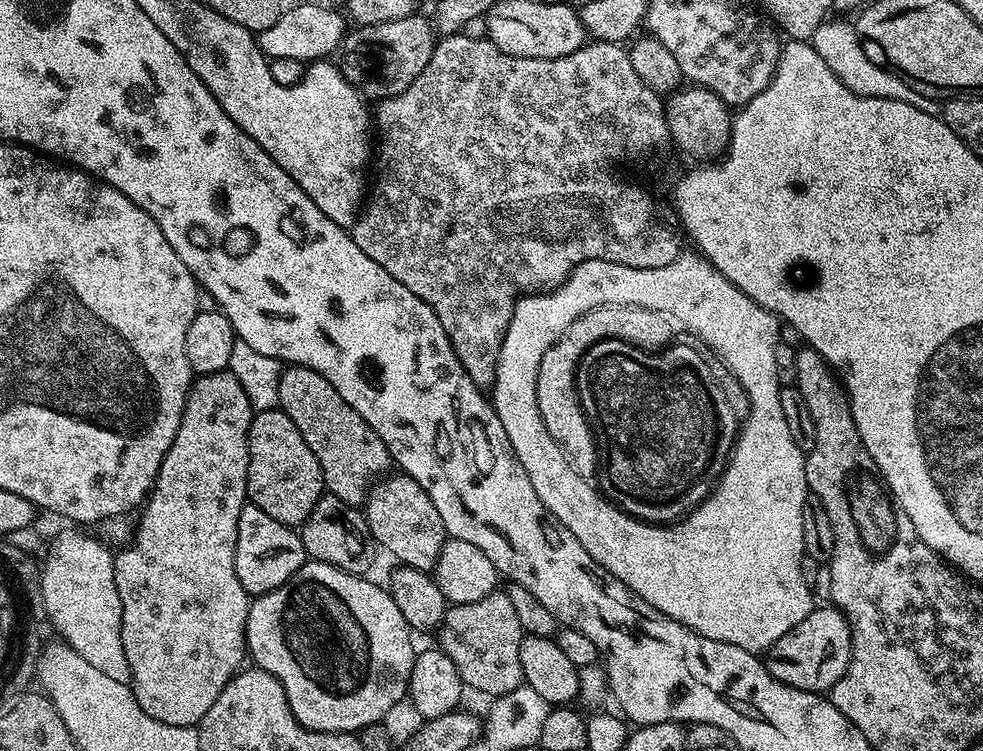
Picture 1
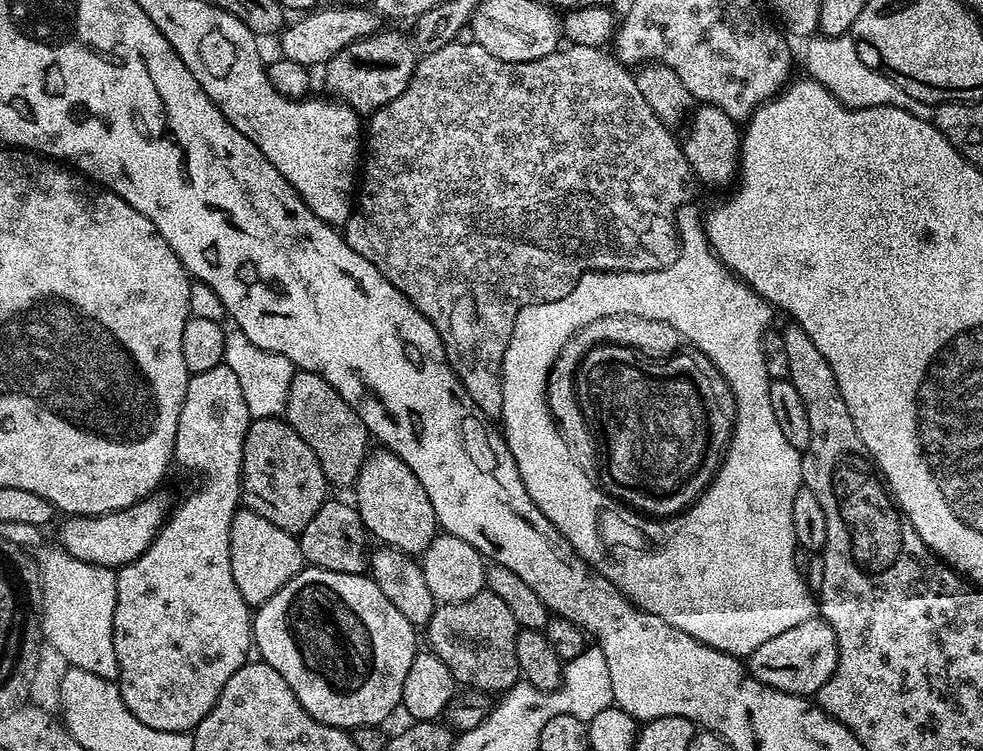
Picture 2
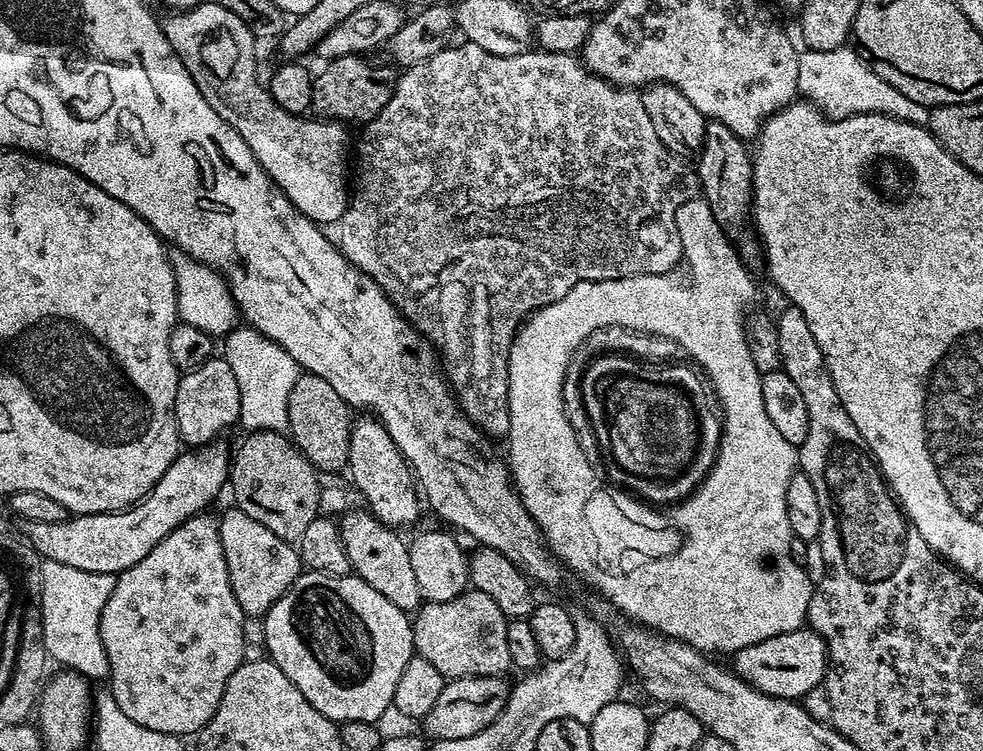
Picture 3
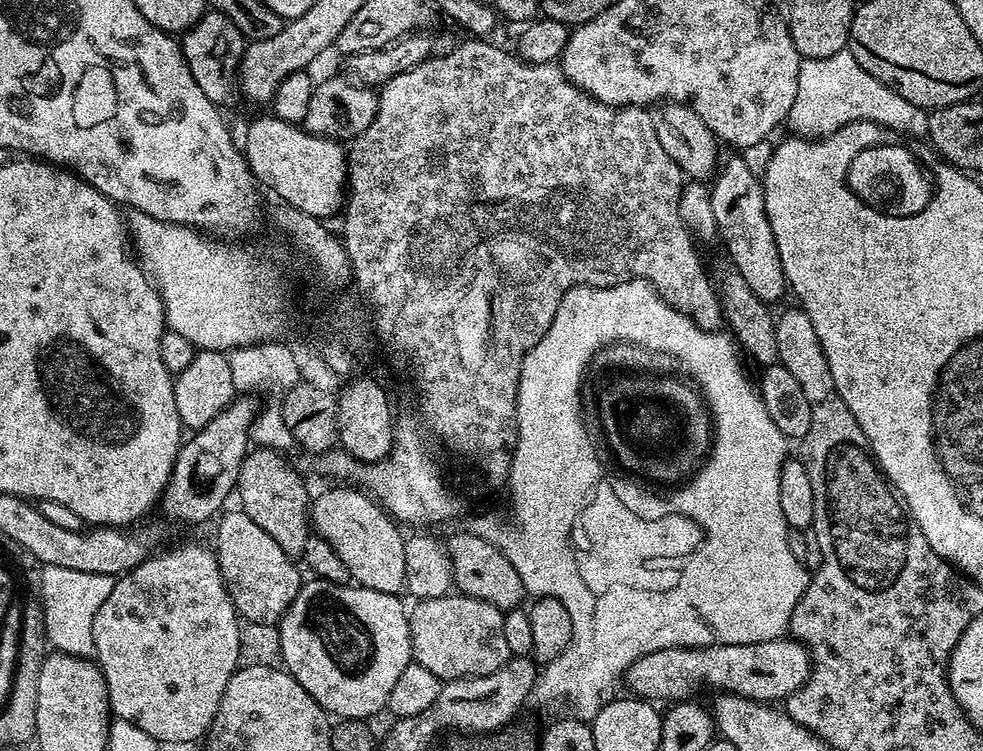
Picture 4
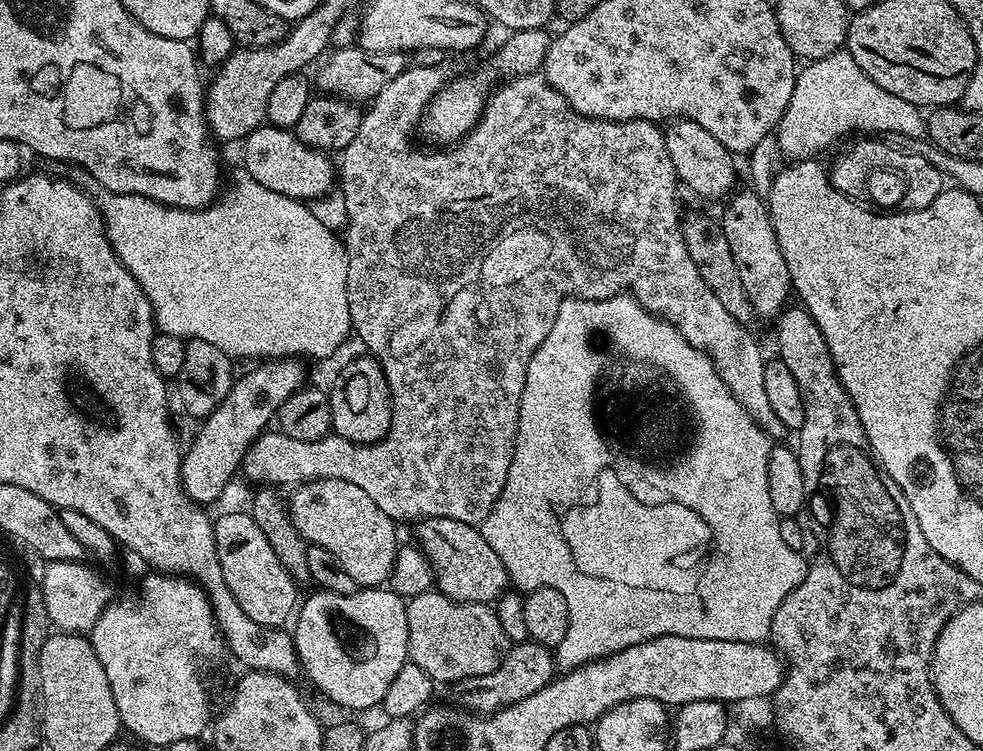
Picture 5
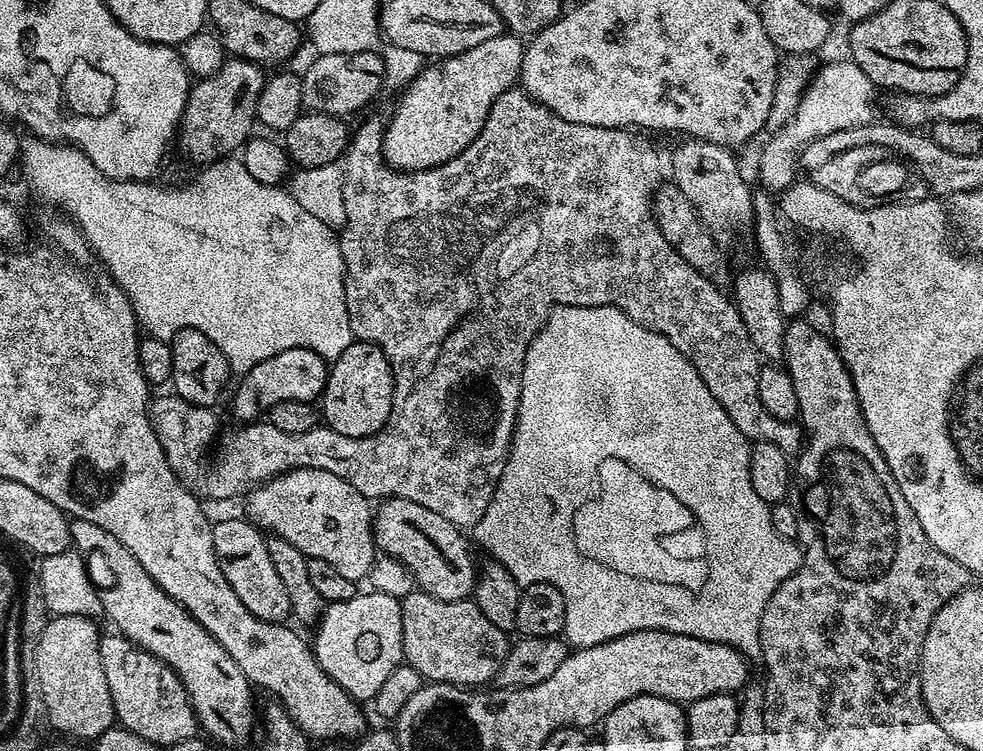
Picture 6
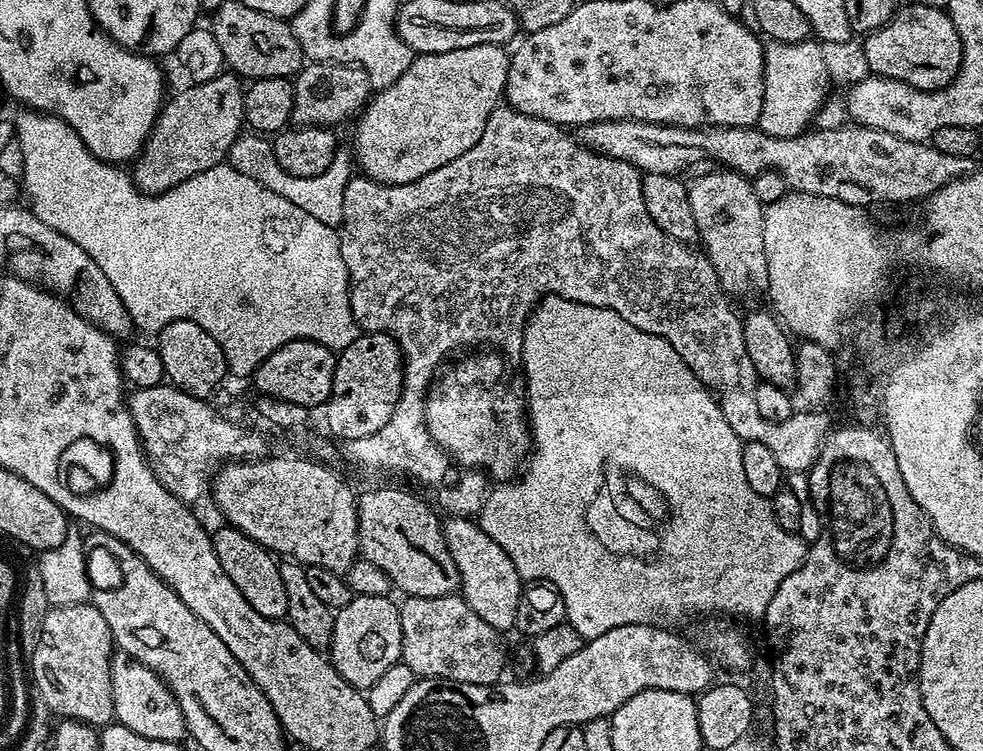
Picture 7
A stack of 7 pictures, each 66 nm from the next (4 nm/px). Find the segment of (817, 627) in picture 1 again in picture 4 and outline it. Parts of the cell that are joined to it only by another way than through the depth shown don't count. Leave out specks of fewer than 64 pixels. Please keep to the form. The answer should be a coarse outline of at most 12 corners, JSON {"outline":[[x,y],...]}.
{"outline":[[791,638],[667,648],[635,660],[629,693],[699,688],[784,702],[812,658]]}

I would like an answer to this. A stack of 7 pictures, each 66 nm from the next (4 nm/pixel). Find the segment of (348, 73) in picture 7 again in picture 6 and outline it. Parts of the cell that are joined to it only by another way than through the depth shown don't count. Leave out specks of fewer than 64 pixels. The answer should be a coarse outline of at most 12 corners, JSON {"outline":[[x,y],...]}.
{"outline":[[377,51],[320,54],[302,72],[305,109],[348,118],[384,83]]}

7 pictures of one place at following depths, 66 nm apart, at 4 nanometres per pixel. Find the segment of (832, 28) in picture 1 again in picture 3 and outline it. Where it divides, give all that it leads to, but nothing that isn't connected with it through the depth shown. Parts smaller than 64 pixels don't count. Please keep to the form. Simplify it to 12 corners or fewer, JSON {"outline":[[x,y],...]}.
{"outline":[[852,46],[801,51],[796,90],[830,120],[930,109],[878,78]]}

